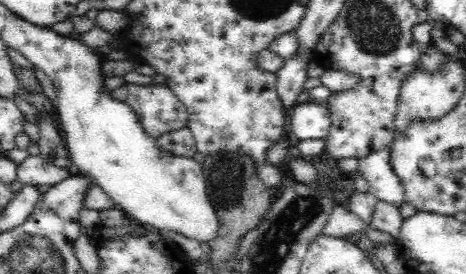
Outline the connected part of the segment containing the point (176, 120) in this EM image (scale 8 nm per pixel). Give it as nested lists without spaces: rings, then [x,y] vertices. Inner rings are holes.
[[[150,82],[146,85],[126,83],[118,88],[114,88],[113,96],[119,102],[125,102],[127,106],[134,110],[138,123],[142,125],[142,129],[156,139],[166,133],[171,133],[187,127],[188,111],[178,101],[177,96],[165,85],[155,85]]]

